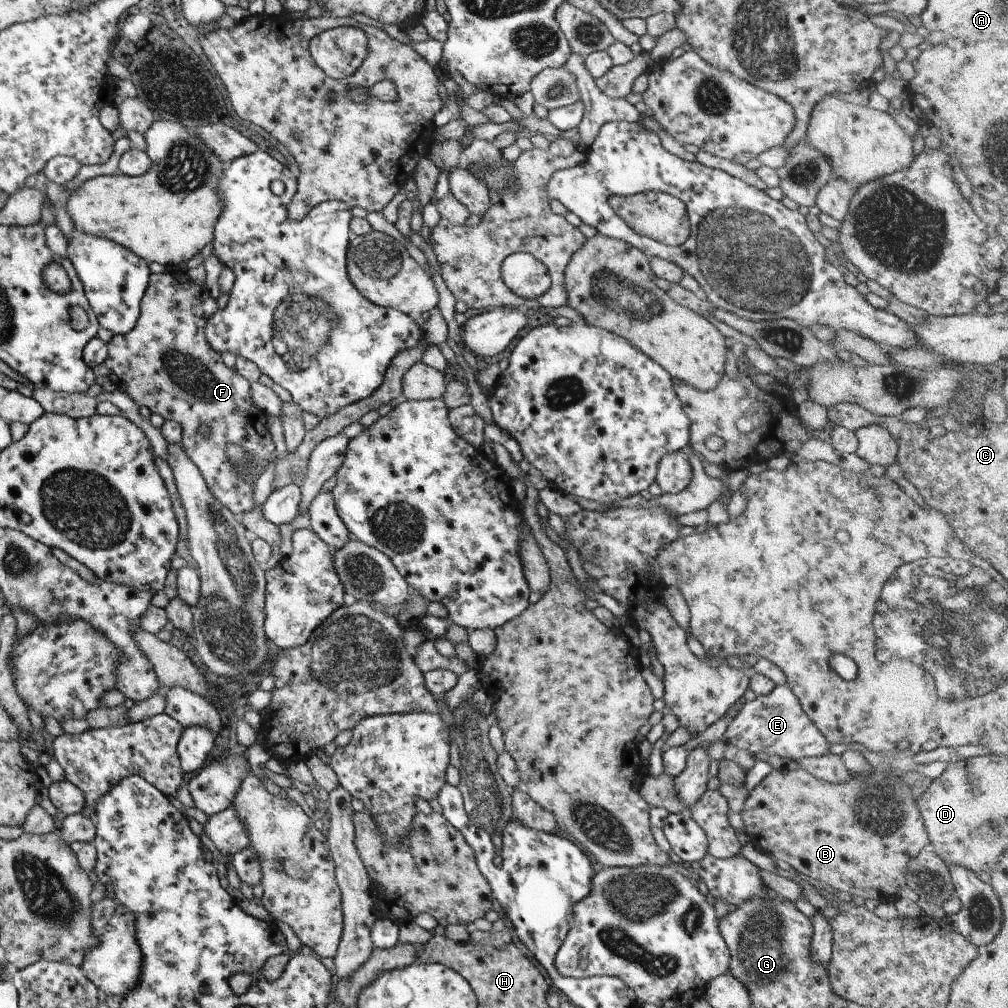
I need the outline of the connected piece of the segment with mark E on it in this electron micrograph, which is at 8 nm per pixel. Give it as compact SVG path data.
M786 684L775 685L766 695L759 695L752 701L745 701L731 723L726 726L724 736L727 738L727 743L752 755L775 754L779 758L800 761L829 753L827 749L829 742L807 718L797 697Z

